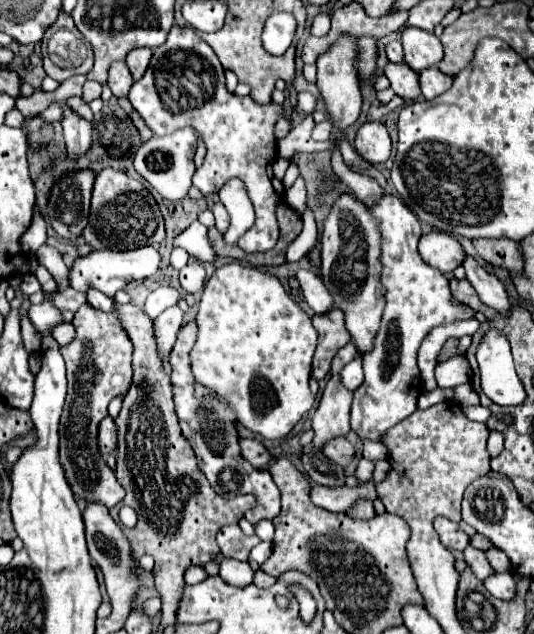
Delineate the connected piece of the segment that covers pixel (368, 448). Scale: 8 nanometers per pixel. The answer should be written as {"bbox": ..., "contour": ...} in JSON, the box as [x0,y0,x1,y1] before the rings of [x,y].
{"bbox":[363,440,388,461],"contour":[[[363,440],[363,457],[371,461],[386,460],[388,457],[388,450],[383,444],[370,440]]]}

